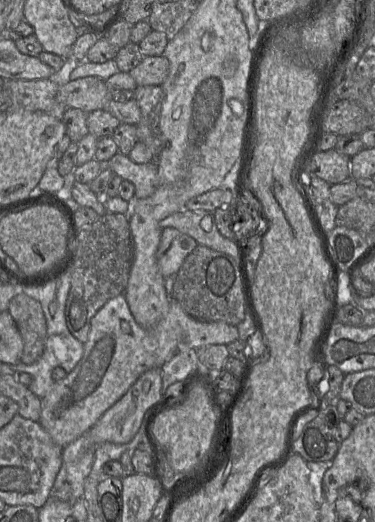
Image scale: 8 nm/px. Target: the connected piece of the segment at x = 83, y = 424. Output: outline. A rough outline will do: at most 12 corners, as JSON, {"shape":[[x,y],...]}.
{"shape":[[124,294],[91,320],[84,353],[42,399],[38,423],[64,448],[180,344],[239,339],[171,299],[156,326]]}

